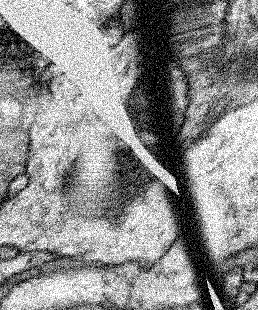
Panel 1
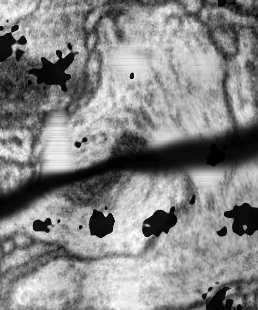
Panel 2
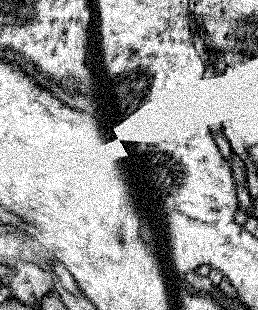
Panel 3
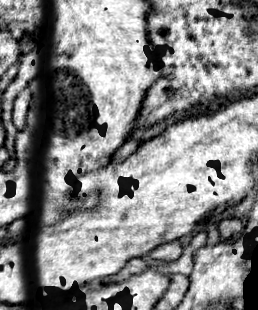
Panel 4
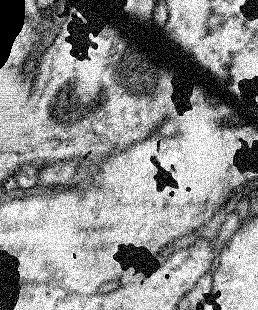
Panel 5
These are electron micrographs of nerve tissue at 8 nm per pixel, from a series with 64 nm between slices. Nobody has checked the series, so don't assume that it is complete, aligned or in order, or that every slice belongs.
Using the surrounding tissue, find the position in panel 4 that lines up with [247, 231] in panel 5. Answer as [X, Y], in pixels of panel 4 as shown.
[220, 239]

